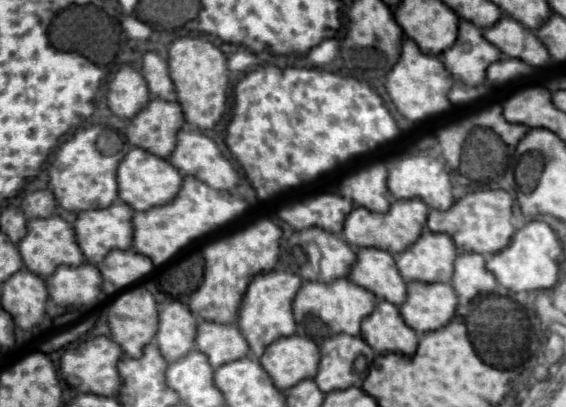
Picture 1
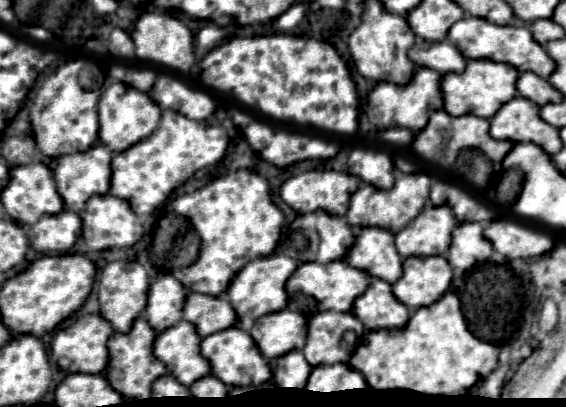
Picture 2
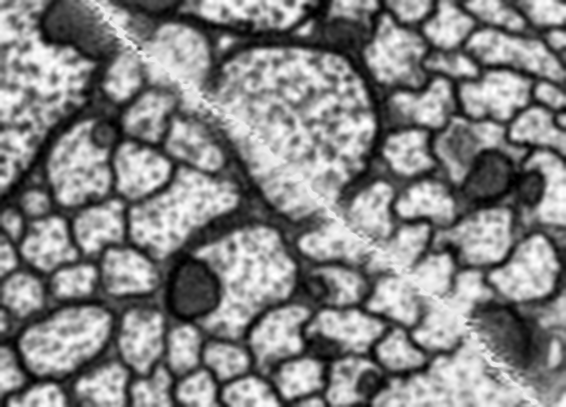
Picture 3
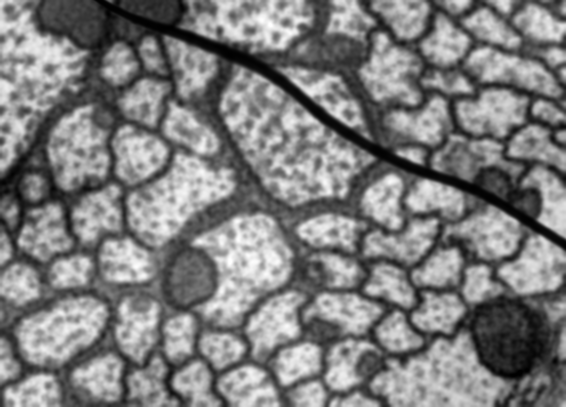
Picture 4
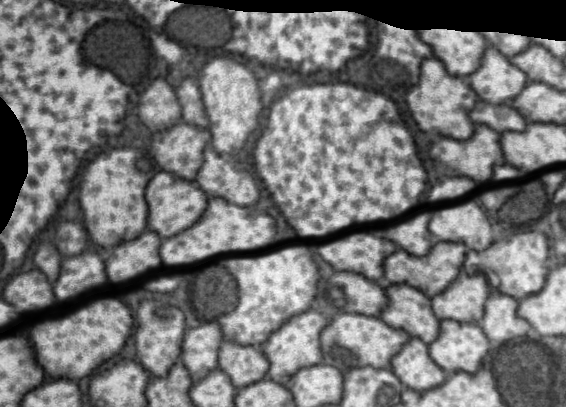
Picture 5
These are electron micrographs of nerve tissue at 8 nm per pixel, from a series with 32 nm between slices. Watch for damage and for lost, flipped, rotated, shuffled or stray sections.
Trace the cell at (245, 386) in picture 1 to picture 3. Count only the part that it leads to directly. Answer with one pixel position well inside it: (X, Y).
(255, 406)

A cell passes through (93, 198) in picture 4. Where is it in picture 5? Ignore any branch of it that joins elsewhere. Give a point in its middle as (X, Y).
(133, 266)

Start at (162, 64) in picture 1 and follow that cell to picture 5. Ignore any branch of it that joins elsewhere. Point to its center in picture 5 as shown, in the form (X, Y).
(189, 93)

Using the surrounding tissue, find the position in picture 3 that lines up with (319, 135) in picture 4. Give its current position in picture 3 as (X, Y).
(307, 144)

